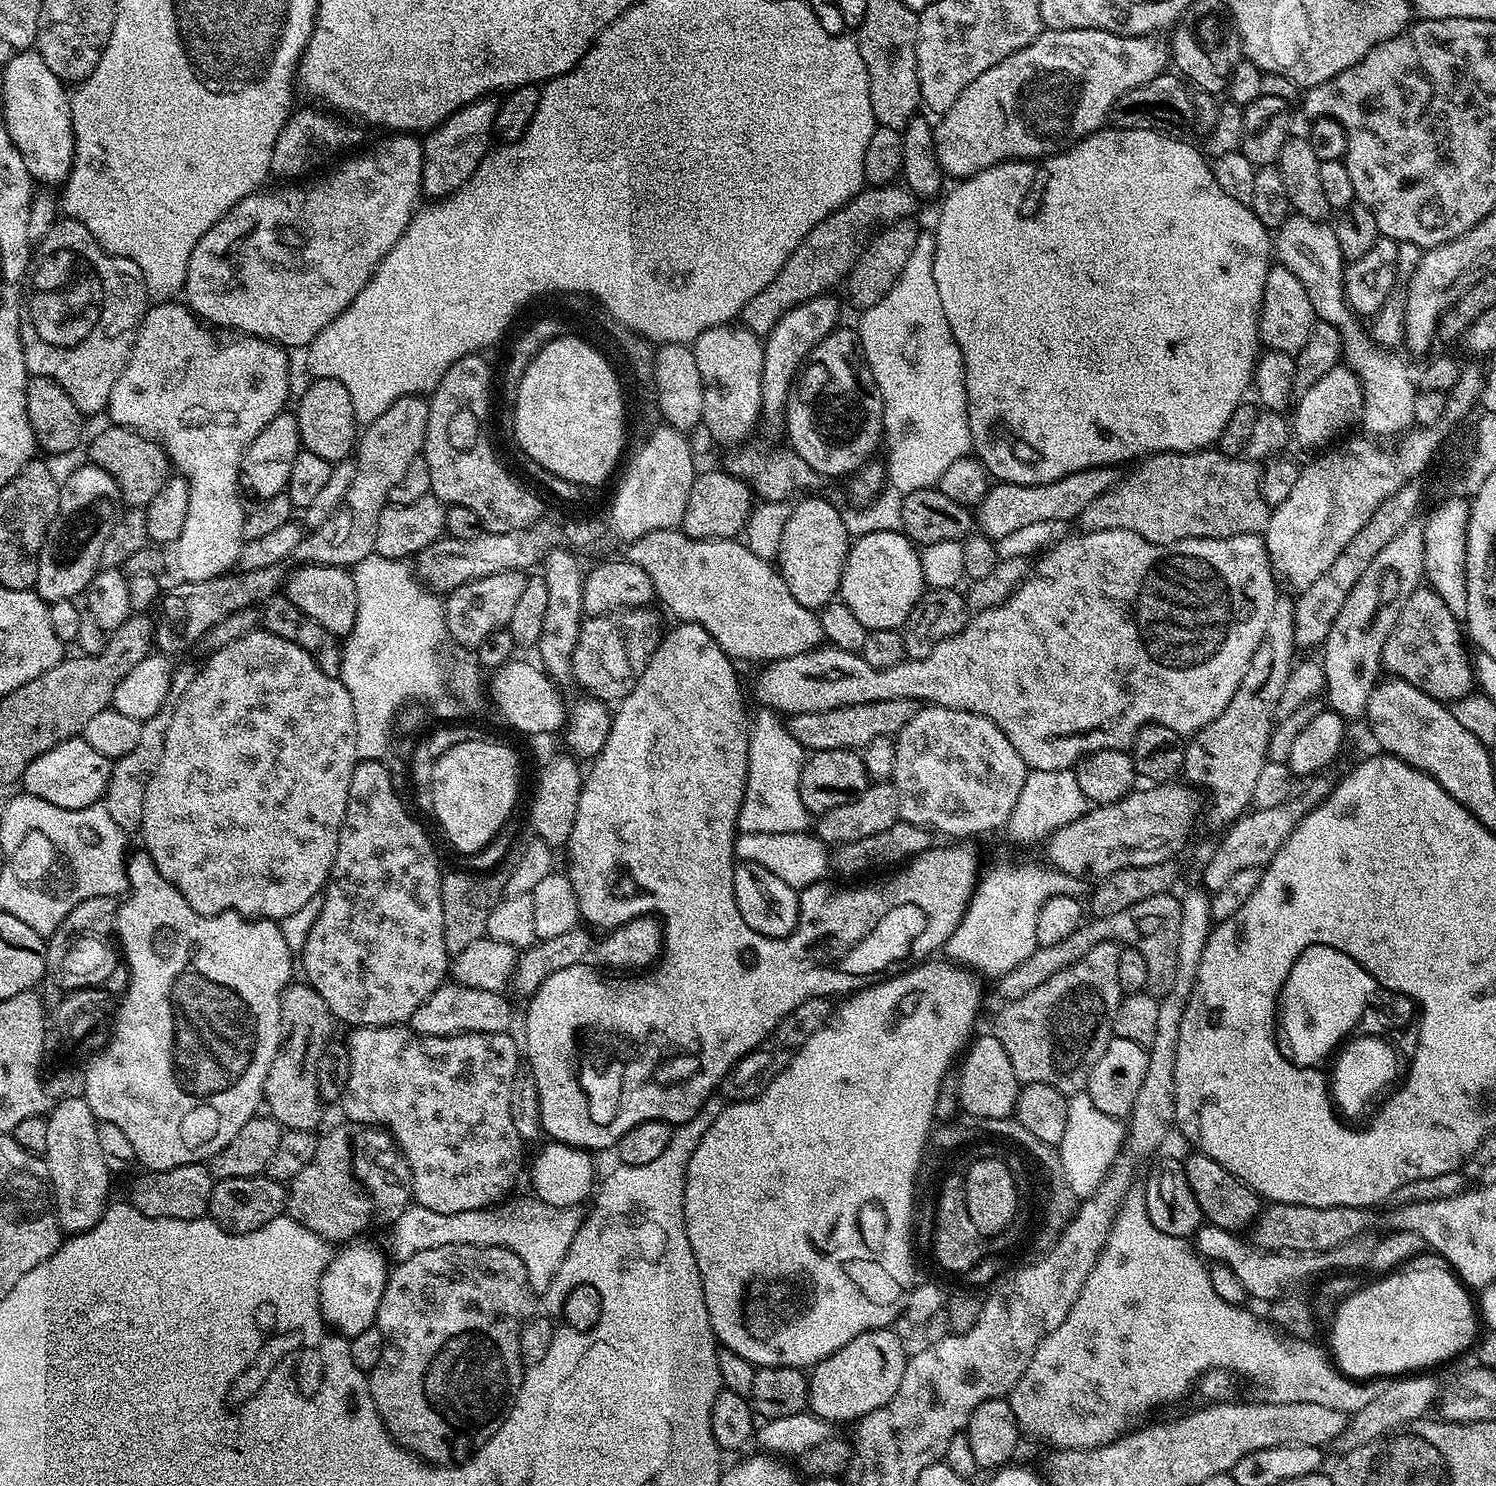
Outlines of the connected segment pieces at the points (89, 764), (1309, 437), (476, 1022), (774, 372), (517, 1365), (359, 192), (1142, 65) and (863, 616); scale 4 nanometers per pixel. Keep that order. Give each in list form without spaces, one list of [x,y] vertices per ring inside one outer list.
[[[83,738],[58,742],[58,746],[46,750],[46,754],[34,758],[34,762],[26,766],[22,777],[23,791],[59,808],[82,810],[91,804],[101,803],[104,793],[108,791],[112,766],[113,761],[98,754],[98,750],[94,750],[94,746]]]
[[[1338,366],[1325,374],[1319,382],[1314,382],[1306,394],[1298,397],[1294,404],[1294,411],[1290,416],[1292,435],[1295,443],[1304,448],[1312,448],[1315,444],[1331,445],[1339,432],[1344,432],[1352,423],[1359,421],[1364,414],[1364,391],[1360,385],[1360,377],[1347,368]]]
[[[455,982],[440,985],[418,1010],[414,1010],[410,1027],[423,1036],[455,1036],[458,1032],[508,1032],[512,1024],[512,1004],[504,992],[474,990]]]
[[[832,294],[816,296],[812,300],[794,306],[782,318],[778,318],[778,326],[770,330],[770,334],[763,341],[764,369],[762,370],[762,406],[760,414],[763,427],[772,428],[783,425],[784,411],[788,401],[788,391],[792,389],[792,381],[796,379],[797,372],[807,361],[810,353],[816,349],[816,344],[822,338],[832,333],[837,327],[840,316],[840,304]]]
[[[474,1244],[430,1246],[430,1250],[418,1250],[418,1254],[399,1261],[388,1273],[388,1281],[376,1311],[375,1327],[379,1328],[384,1336],[382,1358],[378,1358],[378,1366],[374,1366],[374,1370],[367,1373],[368,1389],[374,1398],[374,1406],[382,1418],[384,1429],[392,1435],[392,1439],[412,1455],[437,1466],[462,1464],[465,1460],[469,1460],[496,1433],[498,1426],[502,1426],[510,1406],[514,1406],[514,1398],[518,1394],[520,1383],[524,1380],[526,1367],[524,1361],[520,1359],[522,1326],[533,1316],[537,1304],[538,1296],[530,1286],[530,1279],[527,1278],[522,1259],[517,1253],[505,1247]]]
[[[392,134],[389,140],[381,139],[377,143],[376,152],[372,156],[364,156],[364,160],[355,160],[352,155],[345,159],[345,164],[341,168],[336,168],[333,172],[328,172],[325,176],[320,176],[317,180],[312,180],[309,184],[297,183],[297,188],[280,188],[277,192],[264,192],[257,190],[252,195],[242,198],[236,205],[224,215],[221,220],[214,222],[206,234],[194,246],[194,254],[190,254],[188,263],[188,273],[184,283],[183,299],[186,301],[193,314],[203,323],[209,326],[225,324],[236,334],[246,336],[257,336],[263,340],[272,340],[276,344],[283,344],[285,349],[303,349],[311,344],[312,339],[321,332],[324,327],[338,314],[342,314],[354,302],[354,298],[366,286],[366,282],[380,265],[380,259],[388,253],[398,242],[398,238],[406,230],[406,226],[412,221],[414,213],[417,211],[418,203],[416,199],[421,199],[422,193],[420,183],[422,182],[422,162],[424,161],[423,143],[412,134]]]
[[[1050,28],[1041,31],[1022,50],[1010,54],[986,74],[978,74],[958,102],[950,106],[934,124],[936,157],[949,177],[967,178],[1006,160],[1039,162],[1064,152],[1079,140],[1105,127],[1114,102],[1131,88],[1165,75],[1170,64],[1170,48],[1155,35],[1119,36],[1097,28]]]
[[[903,531],[866,534],[859,537],[849,547],[846,566],[842,570],[842,582],[838,596],[846,606],[850,606],[850,611],[858,617],[858,622],[862,622],[862,626],[866,626],[870,630],[873,628],[878,630],[903,629],[905,622],[908,621],[908,615],[916,611],[925,591],[920,553],[917,545],[913,544]]]

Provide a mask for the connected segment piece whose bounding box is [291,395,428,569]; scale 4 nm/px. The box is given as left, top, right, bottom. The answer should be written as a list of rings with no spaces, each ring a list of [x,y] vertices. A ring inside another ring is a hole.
[[[423,395],[398,398],[398,402],[366,425],[359,433],[354,448],[354,482],[350,482],[350,490],[346,490],[335,514],[320,528],[309,531],[298,546],[294,546],[291,559],[296,560],[297,565],[321,564],[351,569],[375,553],[378,514],[388,507],[390,490],[398,483],[398,478],[402,478],[406,466],[410,466],[410,462],[423,453],[427,425],[428,400]]]

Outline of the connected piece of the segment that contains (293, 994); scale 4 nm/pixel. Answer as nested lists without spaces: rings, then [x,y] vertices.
[[[289,983],[280,996],[282,1039],[266,1074],[263,1100],[270,1102],[272,1119],[280,1123],[281,1129],[310,1132],[320,1120],[322,1101],[318,1094],[318,1062],[333,1039],[334,1017],[322,996],[310,984],[296,983]]]

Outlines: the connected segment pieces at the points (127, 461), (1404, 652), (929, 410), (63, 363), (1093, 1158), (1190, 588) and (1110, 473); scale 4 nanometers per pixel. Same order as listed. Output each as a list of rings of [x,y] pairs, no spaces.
[[[107,426],[92,441],[89,439],[88,457],[97,468],[106,470],[120,487],[120,499],[128,508],[147,508],[149,502],[162,490],[170,478],[170,461],[163,447],[147,436],[133,432],[130,428]]]
[[[1421,586],[1410,594],[1406,606],[1400,612],[1400,621],[1386,638],[1380,655],[1385,673],[1395,679],[1410,682],[1430,698],[1441,702],[1455,702],[1473,695],[1476,673],[1473,661],[1468,660],[1464,649],[1466,636],[1461,621],[1446,610],[1446,602],[1430,586]]]
[[[928,230],[921,231],[919,245],[914,254],[910,254],[910,262],[906,262],[906,270],[902,270],[898,282],[894,282],[890,294],[886,294],[878,306],[858,316],[860,345],[884,403],[886,448],[888,444],[886,480],[901,494],[939,485],[942,474],[946,474],[946,466],[973,451],[964,385],[964,359],[950,330],[950,322],[946,322],[942,298],[938,298],[938,286],[934,282],[935,253],[935,235]]]
[[[57,219],[50,234],[35,245],[26,273],[26,295],[20,313],[25,369],[33,376],[54,378],[85,417],[92,418],[95,412],[103,413],[110,402],[110,390],[114,390],[114,382],[118,382],[118,374],[122,374],[132,352],[136,330],[149,307],[142,270],[138,270],[130,258],[110,255],[82,222]]]
[[[1087,1091],[1076,1093],[1068,1101],[1066,1114],[1066,1134],[1058,1146],[1062,1160],[1065,1182],[1077,1194],[1091,1194],[1096,1191],[1109,1168],[1117,1163],[1119,1154],[1126,1144],[1126,1124],[1123,1119],[1102,1114],[1092,1104]]]
[[[1107,528],[1097,532],[1081,531],[1080,536],[1068,536],[1060,540],[1037,564],[1031,565],[1028,577],[1005,604],[976,612],[961,632],[938,642],[926,658],[910,660],[905,658],[890,670],[878,670],[863,660],[859,652],[847,652],[841,648],[821,646],[806,654],[794,654],[790,658],[774,660],[763,665],[760,677],[756,680],[756,696],[763,707],[780,714],[834,710],[836,707],[854,706],[858,703],[882,702],[884,699],[912,699],[931,702],[943,708],[966,710],[979,716],[990,718],[1010,738],[1014,750],[1028,763],[1032,770],[1062,770],[1072,768],[1084,756],[1098,750],[1118,748],[1128,750],[1140,728],[1147,724],[1161,724],[1174,730],[1183,738],[1191,738],[1201,732],[1234,698],[1234,690],[1242,686],[1250,658],[1266,634],[1266,622],[1270,622],[1270,610],[1278,595],[1277,577],[1272,571],[1272,563],[1264,545],[1263,535],[1251,532],[1234,538],[1221,540],[1179,540],[1173,544],[1155,544],[1130,530]]]
[[[1115,467],[1087,468],[1045,484],[1006,484],[996,482],[989,487],[982,502],[975,509],[974,524],[993,542],[1001,542],[1015,532],[1024,532],[1035,524],[1048,524],[1051,520],[1075,521],[1094,498],[1106,494],[1116,484]]]

